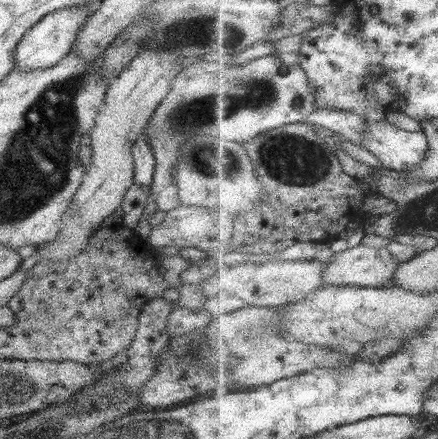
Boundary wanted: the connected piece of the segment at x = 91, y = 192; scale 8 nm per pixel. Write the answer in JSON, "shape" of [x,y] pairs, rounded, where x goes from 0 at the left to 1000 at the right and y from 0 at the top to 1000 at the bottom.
{"shape":[[[338,109],[324,123],[313,123],[292,150],[256,180],[237,235],[224,248],[217,285],[203,303],[210,319],[210,367],[196,383],[183,431],[169,444],[162,478],[142,499],[132,535],[105,558],[87,560],[94,588],[137,599],[174,583],[201,556],[201,542],[233,513],[237,497],[247,497],[258,483],[265,485],[269,469],[281,465],[283,444],[304,417],[306,326],[331,298],[370,226],[388,210],[397,180],[416,159],[416,137],[418,130],[397,118],[352,123]]]}

